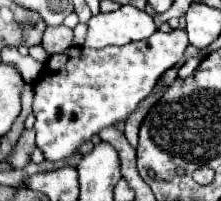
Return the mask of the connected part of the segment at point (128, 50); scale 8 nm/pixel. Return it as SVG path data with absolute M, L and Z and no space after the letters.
M158 30L146 40L124 46L100 50L72 46L64 54L52 56L34 84L36 146L44 152L44 158L66 160L102 128L124 120L154 90L158 78L182 58L186 46L184 30L170 34Z

